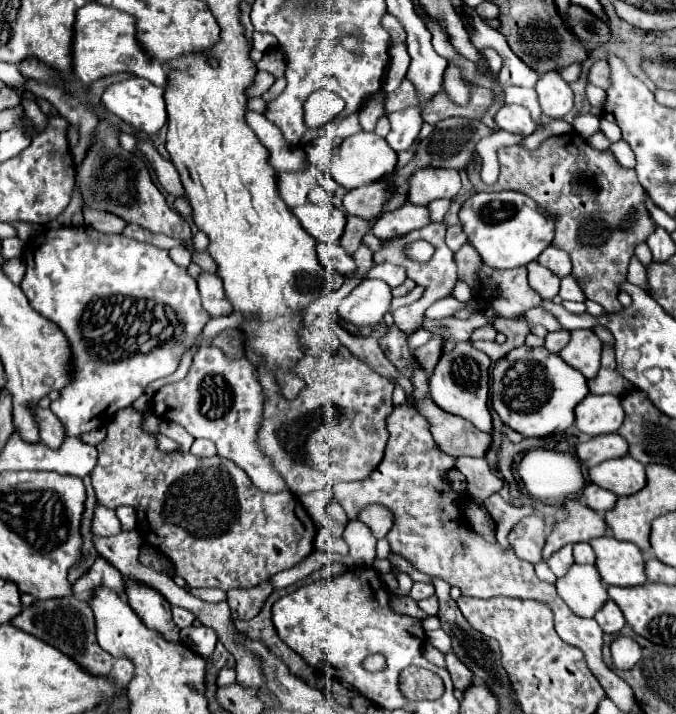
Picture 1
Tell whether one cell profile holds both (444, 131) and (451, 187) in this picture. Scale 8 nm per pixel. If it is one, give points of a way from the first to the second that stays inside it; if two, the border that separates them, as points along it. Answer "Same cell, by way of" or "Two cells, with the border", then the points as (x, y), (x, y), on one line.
Two cells, with the border (407, 200), (407, 179), (415, 171), (421, 170), (422, 168), (451, 168), (458, 170)

